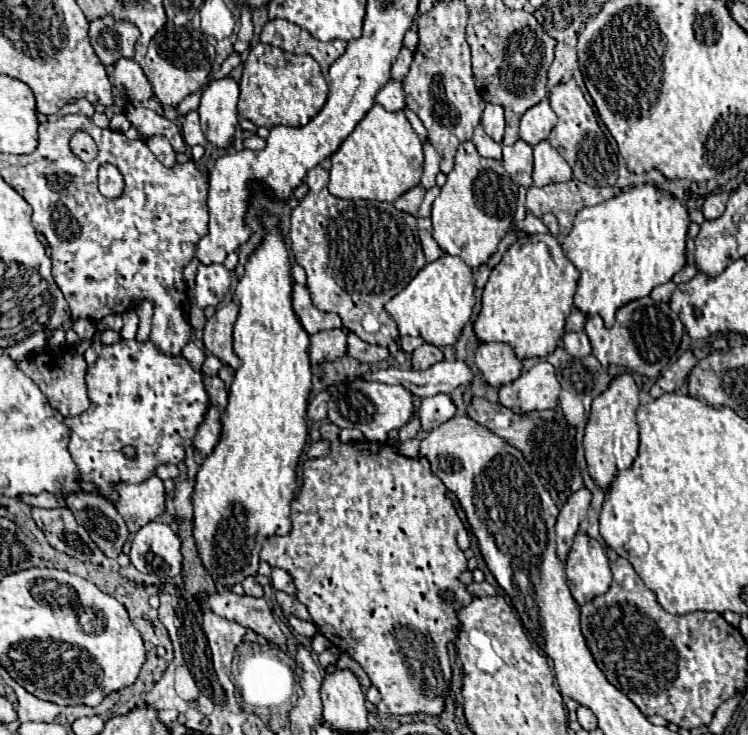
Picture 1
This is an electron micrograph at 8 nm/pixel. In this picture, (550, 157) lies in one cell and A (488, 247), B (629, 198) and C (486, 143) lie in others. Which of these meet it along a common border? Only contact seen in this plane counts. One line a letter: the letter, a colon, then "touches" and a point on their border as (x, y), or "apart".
A: apart
B: apart
C: apart

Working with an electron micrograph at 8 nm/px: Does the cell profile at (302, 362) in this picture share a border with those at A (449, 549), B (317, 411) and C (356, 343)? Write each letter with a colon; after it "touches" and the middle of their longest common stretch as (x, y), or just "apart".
A: touches (290, 523)
B: touches (306, 410)
C: apart

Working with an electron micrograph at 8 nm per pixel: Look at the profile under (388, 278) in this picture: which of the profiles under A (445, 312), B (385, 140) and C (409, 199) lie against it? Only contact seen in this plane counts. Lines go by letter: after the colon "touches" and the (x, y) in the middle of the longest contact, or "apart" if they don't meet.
A: touches (395, 295)
B: touches (351, 199)
C: touches (403, 211)

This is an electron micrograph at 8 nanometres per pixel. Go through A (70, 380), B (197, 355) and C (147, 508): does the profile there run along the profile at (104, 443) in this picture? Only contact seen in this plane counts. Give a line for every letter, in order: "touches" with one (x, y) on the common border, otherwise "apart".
A: touches (88, 397)
B: touches (189, 363)
C: touches (129, 482)

